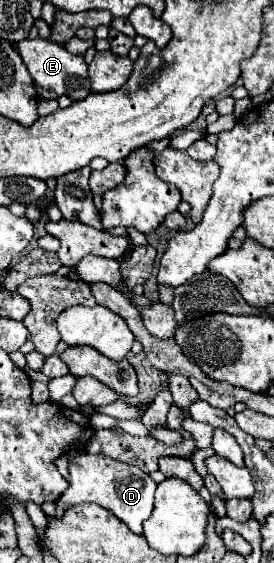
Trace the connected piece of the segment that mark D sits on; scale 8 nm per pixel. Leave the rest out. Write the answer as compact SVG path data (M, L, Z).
M83 453L75 459L71 459L69 463L69 487L67 491L57 499L57 515L63 515L69 507L77 505L77 503L97 503L101 507L105 507L107 511L111 511L115 517L119 517L135 535L143 535L143 521L151 517L153 511L153 497L155 497L155 489L157 483L143 473L139 467L123 463L123 461L115 461L107 455L89 455Z

